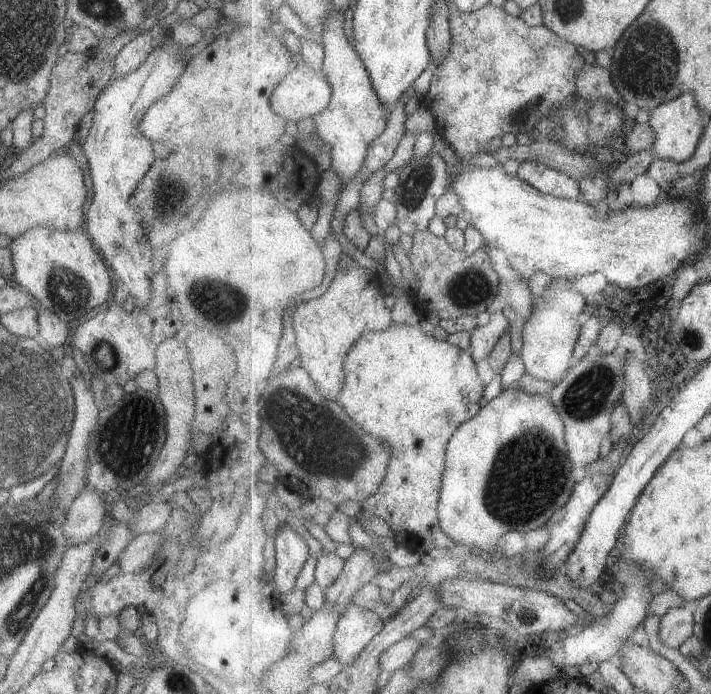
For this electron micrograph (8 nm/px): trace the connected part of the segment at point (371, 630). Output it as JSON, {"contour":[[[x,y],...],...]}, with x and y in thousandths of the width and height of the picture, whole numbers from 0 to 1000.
{"contour":[[[496,867],[475,896],[470,916],[470,945],[484,963],[496,957],[509,937],[539,908],[541,892],[530,880],[511,876]]]}

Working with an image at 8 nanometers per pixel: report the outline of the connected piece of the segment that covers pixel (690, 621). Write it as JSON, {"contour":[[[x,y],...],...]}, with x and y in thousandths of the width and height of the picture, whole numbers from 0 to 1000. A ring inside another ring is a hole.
{"contour":[[[975,873],[948,875],[930,888],[927,919],[937,931],[954,934],[976,916],[977,901]]]}

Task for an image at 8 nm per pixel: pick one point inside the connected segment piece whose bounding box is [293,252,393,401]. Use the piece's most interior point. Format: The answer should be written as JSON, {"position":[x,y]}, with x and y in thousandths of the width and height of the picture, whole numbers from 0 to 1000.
{"position":[460,473]}

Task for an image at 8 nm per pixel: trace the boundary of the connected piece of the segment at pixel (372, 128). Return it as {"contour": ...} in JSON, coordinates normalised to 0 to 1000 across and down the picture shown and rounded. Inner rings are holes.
{"contour":[[[485,16],[468,20],[459,37],[450,43],[459,75],[454,102],[470,128],[464,151],[440,169],[447,196],[466,218],[468,226],[466,244],[480,256],[482,264],[480,271],[496,259],[511,242],[516,213],[527,199],[533,199],[541,190],[550,157],[547,151],[537,148],[526,128],[516,97],[485,52],[484,20]]]}

